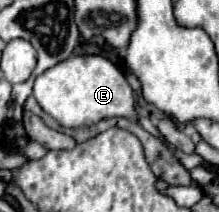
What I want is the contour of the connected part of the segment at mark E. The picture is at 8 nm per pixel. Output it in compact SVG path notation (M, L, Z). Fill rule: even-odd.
M72 56L64 62L58 62L54 68L36 76L32 96L40 108L64 128L80 128L86 124L96 124L104 118L122 116L140 122L146 131L168 144L157 128L159 119L144 115L124 72L103 56Z

